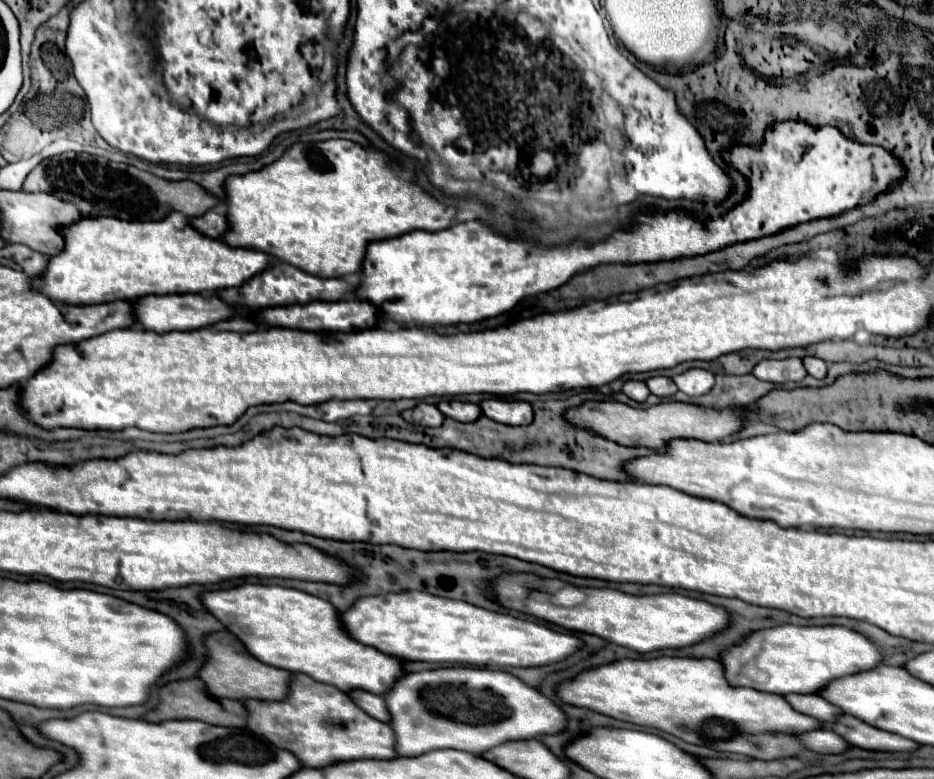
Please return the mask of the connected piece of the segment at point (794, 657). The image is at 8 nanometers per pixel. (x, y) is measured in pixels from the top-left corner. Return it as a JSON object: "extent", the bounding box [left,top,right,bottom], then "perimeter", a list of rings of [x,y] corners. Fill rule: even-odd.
{"extent":[723,625,883,693],"perimeter":[[[781,625],[773,629],[761,629],[745,639],[745,643],[731,647],[723,653],[727,679],[731,685],[753,687],[767,693],[819,693],[831,681],[871,671],[883,661],[883,651],[869,637],[839,625],[831,627],[797,627]]]}

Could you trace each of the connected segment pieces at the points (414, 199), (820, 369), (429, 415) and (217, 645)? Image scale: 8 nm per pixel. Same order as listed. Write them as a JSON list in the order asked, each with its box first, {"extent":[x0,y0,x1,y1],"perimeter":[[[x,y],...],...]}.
[{"extent":[221,139,455,277],"perimeter":[[[347,139],[293,143],[275,163],[245,175],[231,175],[225,181],[225,195],[225,219],[229,227],[221,235],[223,243],[229,247],[263,251],[305,273],[319,271],[311,273],[317,277],[343,277],[357,273],[361,269],[367,243],[399,237],[415,229],[447,229],[455,217],[455,209],[423,193],[413,183],[411,173],[393,169],[383,153],[365,151]]]},{"extent":[803,357,827,379],"perimeter":[[[803,357],[803,365],[807,369],[809,375],[821,379],[827,375],[827,367],[825,367],[825,361],[819,359],[819,357]]]},{"extent":[401,403,445,427],"perimeter":[[[419,403],[417,407],[403,411],[401,417],[411,425],[423,425],[423,427],[439,427],[445,419],[441,411],[429,403]]]},{"extent":[199,631,291,701],"perimeter":[[[229,631],[213,633],[207,641],[209,657],[205,667],[201,669],[199,677],[207,683],[209,693],[213,697],[227,697],[227,699],[257,699],[257,701],[281,701],[287,697],[291,687],[291,673],[271,667],[257,657],[253,657],[247,647]]]}]

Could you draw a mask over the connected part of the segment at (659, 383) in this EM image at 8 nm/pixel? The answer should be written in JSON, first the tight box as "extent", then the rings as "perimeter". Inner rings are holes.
{"extent":[647,377,679,397],"perimeter":[[[651,377],[651,379],[647,379],[647,387],[651,393],[655,393],[659,397],[673,397],[679,391],[675,387],[673,379],[669,379],[669,377]]]}

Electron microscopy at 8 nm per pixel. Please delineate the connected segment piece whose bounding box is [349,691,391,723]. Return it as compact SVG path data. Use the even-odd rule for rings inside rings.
M351 691L349 693L355 703L359 703L359 707L363 711L367 711L371 717L383 721L383 723L389 723L391 721L391 713L385 705L385 699L381 695L373 695L373 693L367 693L367 691Z

